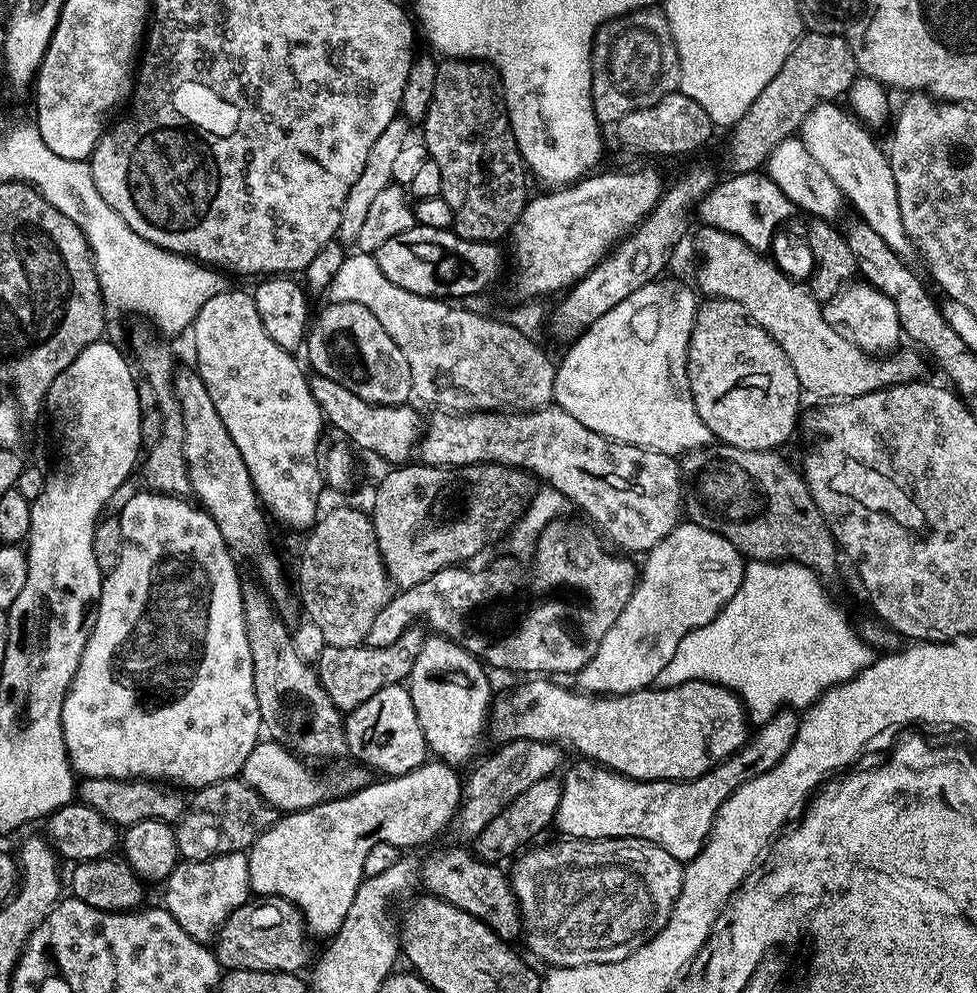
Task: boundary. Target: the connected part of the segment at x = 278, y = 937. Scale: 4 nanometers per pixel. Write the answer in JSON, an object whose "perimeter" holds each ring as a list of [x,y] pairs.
{"perimeter":[[[261,896],[249,899],[226,918],[214,937],[214,951],[224,970],[299,973],[300,968],[309,967],[308,940],[304,916],[289,900],[280,896]]]}

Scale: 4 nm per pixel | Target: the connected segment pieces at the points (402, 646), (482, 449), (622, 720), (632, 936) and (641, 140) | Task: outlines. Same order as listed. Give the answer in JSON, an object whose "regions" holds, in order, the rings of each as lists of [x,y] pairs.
{"regions":[[[[412,625],[402,632],[397,642],[392,642],[384,647],[369,648],[367,643],[359,644],[356,648],[321,647],[318,675],[326,694],[330,694],[330,702],[334,702],[334,706],[341,714],[347,714],[358,706],[362,706],[362,702],[366,702],[366,698],[378,694],[378,690],[382,690],[388,685],[407,681],[410,670],[413,669],[414,660],[426,638],[425,631],[423,633],[422,630],[421,625]]],[[[545,406],[531,412],[440,412],[429,424],[427,421],[420,437],[418,456],[423,463],[437,464],[439,468],[461,468],[467,464],[507,464],[509,468],[521,469],[533,477],[541,476],[547,487],[558,490],[569,505],[577,504],[593,520],[591,523],[620,547],[617,549],[628,554],[648,553],[682,520],[684,493],[677,457],[607,440],[602,434],[582,426],[578,418],[570,418],[566,410],[555,406]]],[[[528,678],[525,684],[520,684],[517,688],[509,690],[505,696],[497,695],[493,699],[491,708],[488,709],[488,722],[486,725],[487,735],[496,739],[497,745],[509,744],[512,740],[541,740],[547,744],[554,744],[561,749],[569,750],[573,748],[577,752],[577,757],[590,760],[593,764],[600,764],[603,768],[608,768],[612,772],[617,772],[623,776],[628,776],[631,780],[697,780],[702,774],[706,774],[711,768],[714,768],[724,760],[729,760],[739,748],[742,748],[750,735],[750,721],[748,714],[744,710],[744,704],[736,696],[735,692],[724,688],[721,684],[711,684],[705,680],[695,680],[679,684],[673,688],[643,688],[630,694],[621,696],[598,696],[563,688],[560,684],[551,684],[548,678]]],[[[564,838],[559,842],[561,844],[544,844],[541,848],[532,846],[527,850],[521,851],[511,865],[511,867],[513,866],[512,872],[510,870],[512,890],[520,910],[522,940],[528,943],[529,950],[538,959],[545,960],[548,966],[555,966],[557,968],[622,962],[622,958],[630,958],[630,954],[634,954],[634,950],[638,950],[647,940],[654,938],[668,925],[668,919],[674,910],[674,902],[678,902],[678,894],[682,890],[684,864],[681,861],[676,860],[670,854],[666,854],[666,850],[662,850],[657,844],[651,844],[638,838],[610,838],[609,840],[574,840]]],[[[671,92],[666,98],[626,114],[614,125],[614,132],[624,148],[632,152],[645,152],[648,156],[684,156],[696,152],[714,133],[710,114],[684,92]]]]}

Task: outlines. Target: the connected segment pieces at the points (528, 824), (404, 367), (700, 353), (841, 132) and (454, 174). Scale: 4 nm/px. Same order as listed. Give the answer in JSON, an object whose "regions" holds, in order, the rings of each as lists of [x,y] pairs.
{"regions":[[[[553,774],[534,782],[534,786],[522,790],[514,802],[507,804],[498,815],[490,818],[490,822],[486,822],[486,826],[474,838],[474,855],[482,862],[494,865],[499,865],[502,860],[511,861],[535,841],[532,840],[535,836],[553,827],[558,802],[562,802],[562,780],[559,775]]],[[[328,302],[328,305],[321,310],[320,313],[315,313],[314,319],[311,321],[310,327],[306,333],[306,349],[308,348],[308,364],[317,376],[325,376],[334,382],[338,382],[338,386],[346,386],[346,390],[350,390],[350,394],[358,394],[358,398],[362,398],[371,404],[408,404],[413,399],[414,393],[412,390],[412,379],[410,378],[410,362],[406,362],[406,354],[402,354],[402,350],[394,342],[394,338],[390,338],[390,334],[386,334],[386,330],[382,330],[382,322],[378,322],[378,318],[374,318],[374,314],[370,314],[370,310],[366,310],[366,306],[358,306],[354,302]]],[[[712,298],[706,303],[709,304],[701,303],[696,309],[696,321],[688,347],[688,377],[698,418],[706,422],[713,437],[721,444],[759,452],[779,449],[779,444],[786,443],[795,428],[797,431],[802,416],[802,389],[798,374],[794,374],[794,366],[790,366],[778,342],[762,326],[756,325],[738,302]]],[[[825,102],[810,110],[810,114],[802,122],[798,138],[814,154],[814,159],[830,178],[834,178],[834,186],[844,195],[845,201],[857,208],[859,219],[865,220],[890,246],[897,256],[907,257],[914,245],[908,239],[906,226],[902,224],[902,210],[898,206],[898,190],[894,182],[894,170],[888,161],[887,151],[876,145],[871,131],[851,111],[839,108],[839,103]]],[[[444,58],[436,65],[436,81],[434,82],[434,98],[428,105],[428,113],[424,115],[422,121],[424,127],[424,144],[428,147],[427,155],[438,162],[438,170],[442,170],[442,186],[440,187],[440,197],[446,200],[452,211],[452,222],[454,231],[459,234],[463,240],[490,240],[500,242],[511,233],[516,220],[522,214],[524,205],[529,199],[528,184],[524,181],[526,177],[526,161],[520,156],[520,145],[516,143],[512,133],[512,121],[510,119],[509,105],[504,103],[504,81],[497,74],[496,69],[483,60],[457,60],[455,58]]]]}

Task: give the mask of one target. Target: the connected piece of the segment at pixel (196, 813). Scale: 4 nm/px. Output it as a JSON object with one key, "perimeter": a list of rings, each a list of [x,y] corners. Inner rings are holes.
{"perimeter":[[[237,777],[197,789],[193,796],[183,817],[174,826],[178,850],[186,860],[206,861],[222,853],[247,851],[278,819],[276,809]]]}

